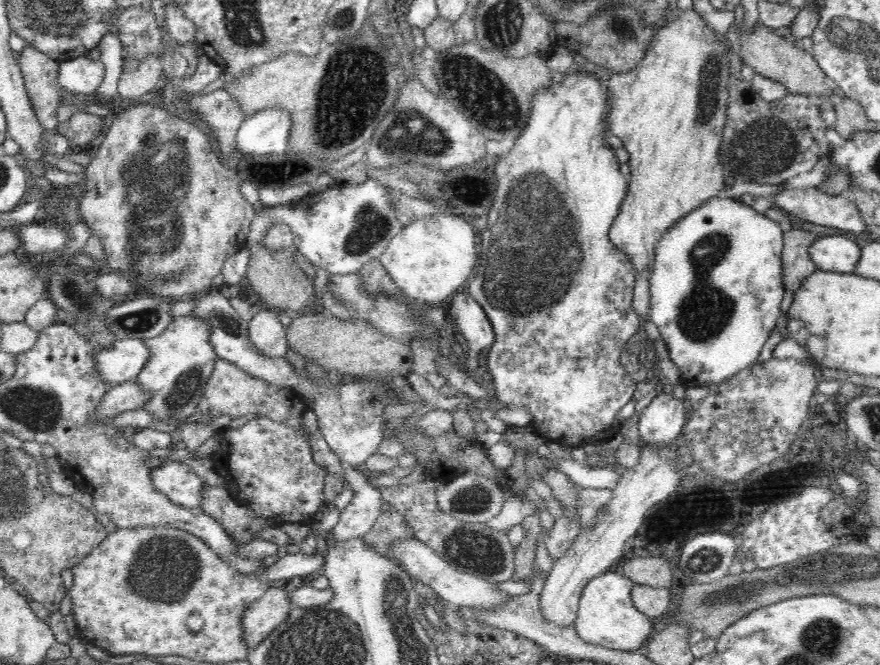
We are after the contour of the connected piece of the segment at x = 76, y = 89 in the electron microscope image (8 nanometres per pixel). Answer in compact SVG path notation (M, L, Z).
M86 56L59 62L56 82L78 99L91 99L103 81L104 65L100 60L90 60Z

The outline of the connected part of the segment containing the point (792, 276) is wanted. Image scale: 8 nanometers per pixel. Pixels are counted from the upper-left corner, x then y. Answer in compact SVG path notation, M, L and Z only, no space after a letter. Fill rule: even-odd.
M792 230L783 236L781 274L786 292L796 292L802 281L817 268L809 255L809 246L820 236L818 230Z

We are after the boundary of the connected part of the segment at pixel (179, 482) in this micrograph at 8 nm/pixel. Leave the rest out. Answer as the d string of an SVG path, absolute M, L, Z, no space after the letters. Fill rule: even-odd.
M167 461L164 466L158 466L152 469L151 480L155 489L167 496L174 504L178 504L182 508L201 508L202 504L202 478L188 466L182 462Z

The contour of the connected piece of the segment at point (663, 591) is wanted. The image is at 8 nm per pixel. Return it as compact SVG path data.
M635 584L631 590L634 606L648 618L660 617L668 610L670 604L670 587L654 588Z

